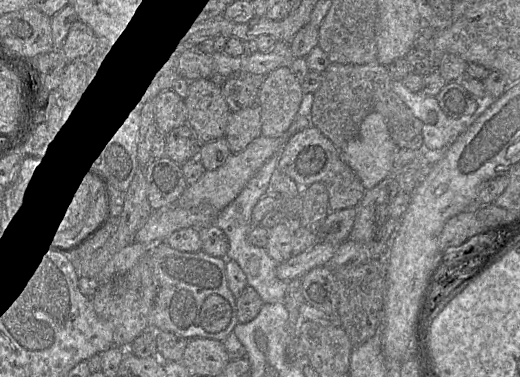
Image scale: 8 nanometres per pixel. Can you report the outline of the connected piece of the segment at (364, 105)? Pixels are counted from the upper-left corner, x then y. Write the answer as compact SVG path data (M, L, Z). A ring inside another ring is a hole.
M378 61L364 65L330 63L322 73L321 86L314 93L311 124L320 129L338 149L344 149L346 143L358 135L366 116L379 112L384 116L398 148L422 149L423 123L393 91L392 81L388 68Z

